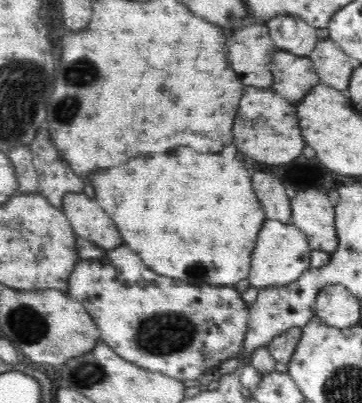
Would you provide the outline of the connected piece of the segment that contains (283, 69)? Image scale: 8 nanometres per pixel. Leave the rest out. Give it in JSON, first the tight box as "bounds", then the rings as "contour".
{"bounds":[269,49,320,104],"contour":[[[276,49],[271,54],[269,68],[272,73],[271,89],[293,104],[320,82],[308,56],[296,56],[291,52]]]}

